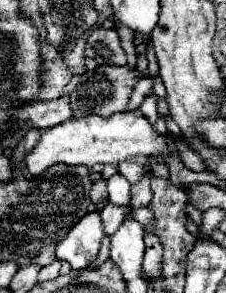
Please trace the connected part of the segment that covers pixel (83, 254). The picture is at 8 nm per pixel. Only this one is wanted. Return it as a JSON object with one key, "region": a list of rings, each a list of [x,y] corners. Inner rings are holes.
{"region":[[[89,213],[57,245],[55,259],[69,263],[71,271],[85,269],[91,261],[95,261],[101,239],[103,239],[101,217],[99,213]]]}

